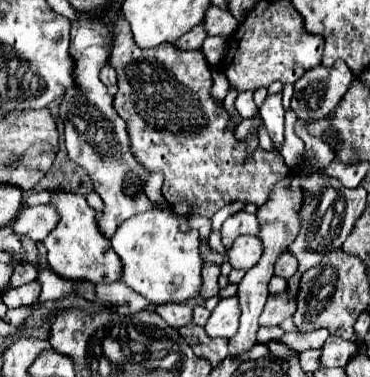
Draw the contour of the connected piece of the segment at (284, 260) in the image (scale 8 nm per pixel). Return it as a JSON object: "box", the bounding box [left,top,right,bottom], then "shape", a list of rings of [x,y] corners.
{"box":[275,251,299,279],"shape":[[[285,251],[279,255],[279,259],[275,263],[275,275],[283,277],[283,279],[291,279],[297,273],[297,265],[299,265],[297,259],[289,251]]]}

